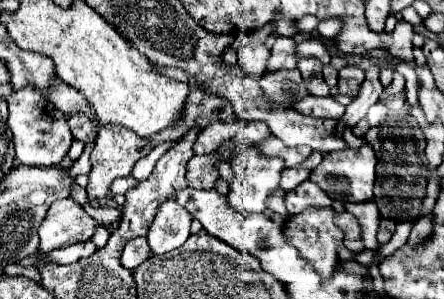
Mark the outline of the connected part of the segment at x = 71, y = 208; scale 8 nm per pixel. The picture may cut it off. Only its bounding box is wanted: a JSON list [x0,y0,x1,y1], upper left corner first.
[39,197,99,253]

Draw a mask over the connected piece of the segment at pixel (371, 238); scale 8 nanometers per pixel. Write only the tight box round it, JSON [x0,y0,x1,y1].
[345,201,379,251]

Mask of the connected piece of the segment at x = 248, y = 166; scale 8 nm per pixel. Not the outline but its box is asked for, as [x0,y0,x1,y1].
[227,145,283,213]

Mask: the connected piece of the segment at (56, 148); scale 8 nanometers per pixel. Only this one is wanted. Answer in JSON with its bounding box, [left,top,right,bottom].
[5,85,73,167]

